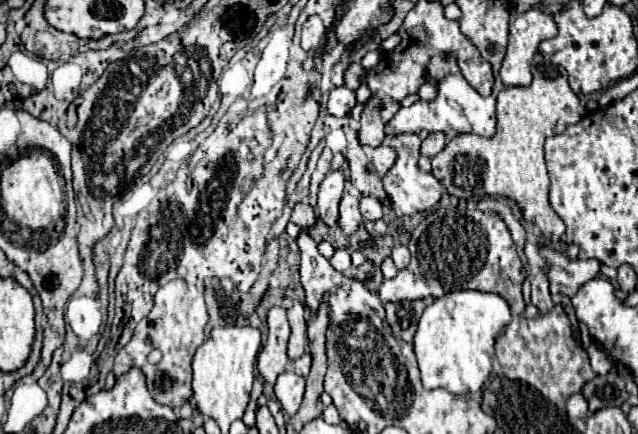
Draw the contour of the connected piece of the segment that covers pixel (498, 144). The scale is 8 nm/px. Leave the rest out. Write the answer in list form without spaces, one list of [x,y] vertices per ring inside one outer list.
[[[540,53],[534,55],[532,59],[532,83],[528,87],[506,87],[498,95],[496,111],[498,111],[498,127],[494,137],[480,137],[472,133],[462,133],[454,137],[438,155],[432,157],[432,175],[442,183],[446,193],[454,197],[464,197],[472,199],[474,195],[484,197],[484,195],[500,195],[512,199],[520,211],[522,217],[534,225],[540,227],[542,235],[550,239],[552,243],[560,241],[564,235],[564,223],[562,219],[552,211],[548,203],[548,171],[544,163],[544,139],[548,135],[560,135],[566,131],[568,125],[578,123],[586,115],[586,107],[580,103],[576,93],[568,85],[566,69],[552,65],[548,59],[544,59]]]

